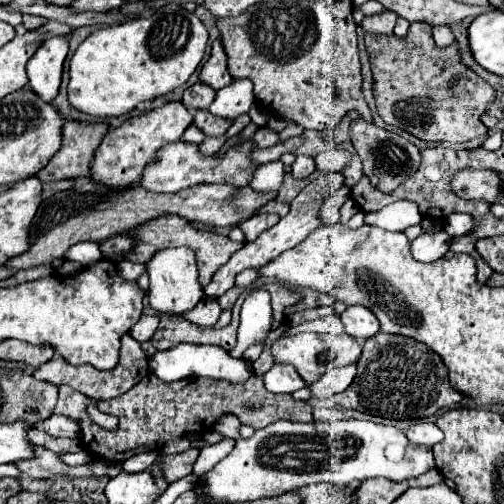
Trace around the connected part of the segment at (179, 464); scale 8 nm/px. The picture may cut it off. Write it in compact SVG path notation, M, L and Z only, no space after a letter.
M192 447L188 451L184 451L184 453L178 453L178 455L166 455L164 467L162 467L166 481L172 483L172 481L178 481L178 479L190 475L198 455L200 455L198 447Z

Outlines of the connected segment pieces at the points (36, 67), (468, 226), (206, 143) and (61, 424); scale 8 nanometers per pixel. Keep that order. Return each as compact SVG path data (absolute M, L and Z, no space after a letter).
M66 35L50 37L28 61L28 85L46 101L52 101L58 93L68 49L70 45Z
M450 213L448 219L446 219L446 225L444 225L444 231L450 235L450 237L458 237L458 235L466 235L474 229L474 223L472 223L472 217L466 215L466 213Z
M226 135L206 137L206 139L202 141L202 151L206 151L206 153L216 153L224 143L226 143Z
M50 415L42 423L42 427L52 437L68 437L68 439L76 439L78 437L78 425L74 425L74 421L66 419L62 415Z

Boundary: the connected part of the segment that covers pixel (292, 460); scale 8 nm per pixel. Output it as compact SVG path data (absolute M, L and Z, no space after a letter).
M342 419L330 423L280 421L258 429L250 439L238 439L232 453L198 479L194 493L210 503L242 503L276 497L310 483L346 485L370 477L406 481L434 469L432 449L414 445L390 425Z

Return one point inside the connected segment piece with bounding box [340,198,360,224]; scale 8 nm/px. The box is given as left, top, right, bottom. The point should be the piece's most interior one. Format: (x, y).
(349, 208)

